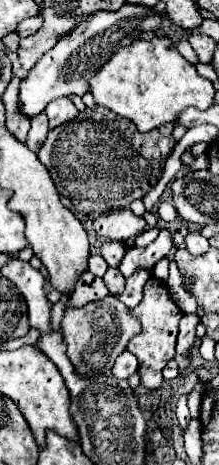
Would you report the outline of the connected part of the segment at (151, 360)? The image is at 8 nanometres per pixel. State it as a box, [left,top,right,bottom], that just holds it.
[127,277,183,389]

